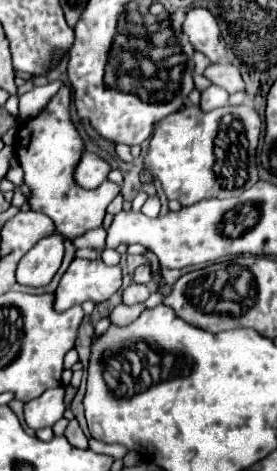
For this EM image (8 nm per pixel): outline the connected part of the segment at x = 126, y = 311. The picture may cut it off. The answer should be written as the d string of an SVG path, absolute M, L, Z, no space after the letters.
M120 304L116 306L112 312L110 312L110 322L112 324L118 324L118 326L126 326L126 324L132 324L140 312L144 310L144 304L136 304L136 306L126 306L126 304Z

